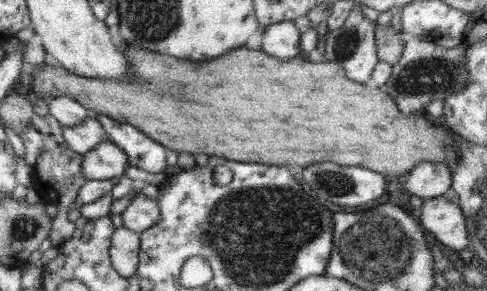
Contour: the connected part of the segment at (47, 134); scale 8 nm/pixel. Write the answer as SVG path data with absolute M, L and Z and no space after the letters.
M34 114L30 126L22 134L25 146L25 161L30 167L34 189L42 198L42 202L55 205L57 208L72 209L78 201L80 189L90 179L84 175L84 154L73 151L64 136L65 125L52 114L40 116Z

